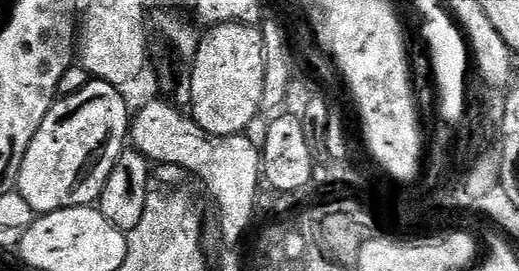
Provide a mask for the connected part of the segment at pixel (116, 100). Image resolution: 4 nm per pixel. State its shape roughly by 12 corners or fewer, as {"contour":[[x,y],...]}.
{"contour":[[119,85],[50,107],[16,189],[35,214],[97,201],[128,144]]}

